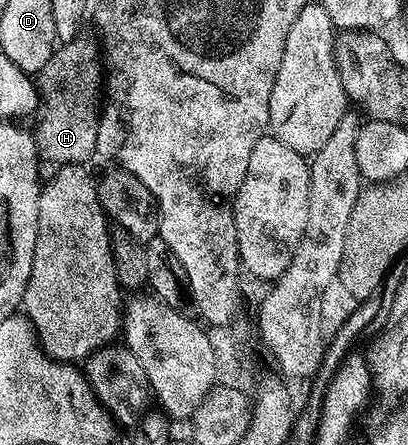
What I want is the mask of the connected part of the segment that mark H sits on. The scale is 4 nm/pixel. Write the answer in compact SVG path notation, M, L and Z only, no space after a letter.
M76 35L72 41L64 41L56 48L55 53L41 67L37 75L37 88L39 90L39 107L33 114L35 129L36 154L44 162L52 161L52 166L82 165L90 162L90 157L96 156L97 131L99 130L99 115L101 112L101 90L105 85L105 66L101 60L101 45L94 36L83 37Z

